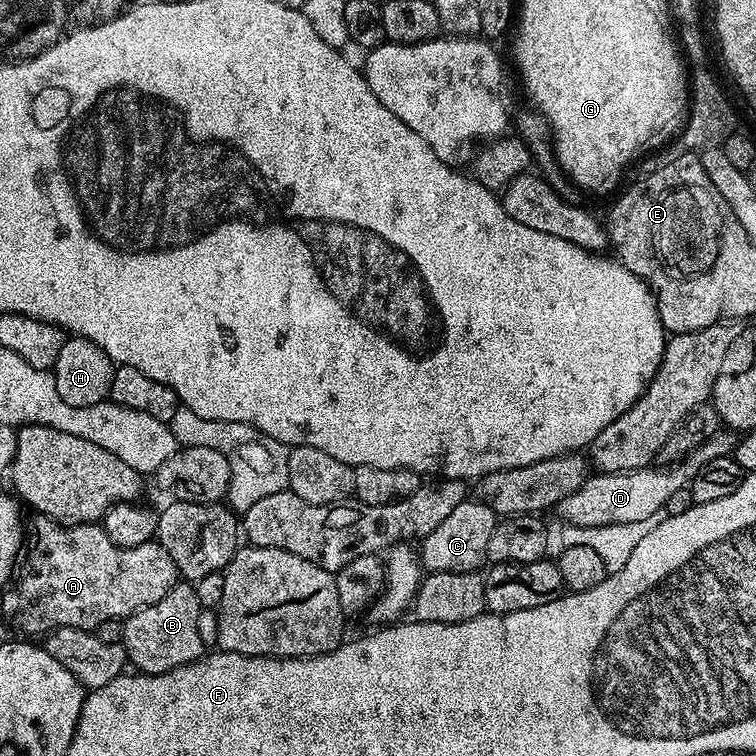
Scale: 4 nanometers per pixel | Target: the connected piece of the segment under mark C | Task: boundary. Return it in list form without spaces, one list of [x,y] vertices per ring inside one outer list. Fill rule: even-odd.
[[[469,498],[456,507],[445,520],[428,536],[423,537],[418,548],[418,559],[429,573],[433,572],[476,572],[480,563],[485,563],[488,543],[494,538],[498,517],[479,499]]]

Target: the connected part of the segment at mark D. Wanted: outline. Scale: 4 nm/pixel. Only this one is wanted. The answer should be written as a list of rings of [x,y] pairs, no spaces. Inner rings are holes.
[[[732,430],[716,432],[700,441],[687,457],[671,466],[649,466],[639,468],[636,472],[606,472],[589,475],[587,480],[570,494],[570,498],[562,498],[558,505],[558,513],[574,528],[611,528],[621,524],[643,525],[643,520],[651,521],[659,508],[663,509],[668,501],[677,495],[676,492],[685,487],[692,476],[711,460],[731,457],[736,449],[737,433]]]

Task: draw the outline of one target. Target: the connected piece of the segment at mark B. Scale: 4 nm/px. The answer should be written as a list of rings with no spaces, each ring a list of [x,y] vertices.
[[[177,582],[166,594],[150,606],[138,610],[123,621],[124,651],[127,659],[137,664],[141,673],[157,676],[183,664],[199,660],[205,655],[204,640],[200,637],[202,605],[195,587],[188,582]]]

